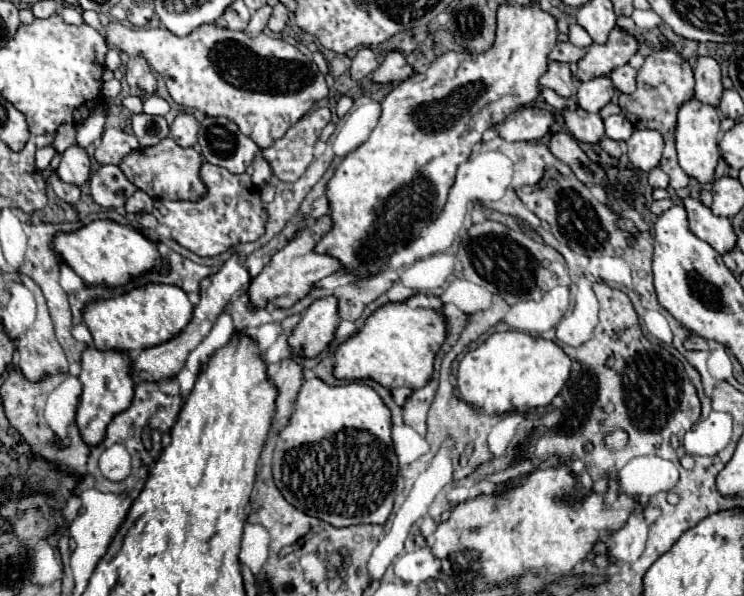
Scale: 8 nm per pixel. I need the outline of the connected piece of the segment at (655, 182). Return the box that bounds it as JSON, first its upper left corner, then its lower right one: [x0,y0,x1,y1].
[649,168,669,188]

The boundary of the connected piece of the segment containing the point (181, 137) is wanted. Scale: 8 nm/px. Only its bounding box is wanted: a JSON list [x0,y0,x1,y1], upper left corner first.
[171,112,199,148]

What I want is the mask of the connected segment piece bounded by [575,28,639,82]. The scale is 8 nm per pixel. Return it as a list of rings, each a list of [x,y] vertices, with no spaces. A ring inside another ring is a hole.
[[[615,28],[605,44],[591,44],[587,48],[585,56],[579,60],[579,72],[575,74],[575,80],[585,82],[589,78],[609,76],[615,68],[627,64],[637,48],[639,42],[631,34]]]

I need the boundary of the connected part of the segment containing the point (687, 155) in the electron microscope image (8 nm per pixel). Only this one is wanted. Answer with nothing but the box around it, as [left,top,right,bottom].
[677,100,719,184]

